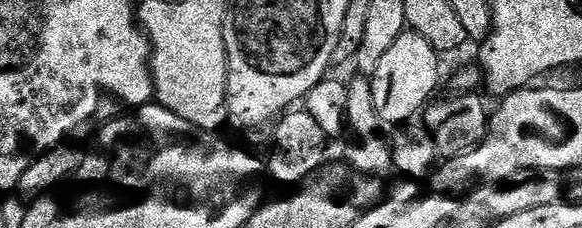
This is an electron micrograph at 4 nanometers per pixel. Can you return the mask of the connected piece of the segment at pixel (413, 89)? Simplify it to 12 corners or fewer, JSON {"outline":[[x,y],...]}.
{"outline":[[406,30],[371,76],[382,124],[405,125],[438,94],[437,48]]}

